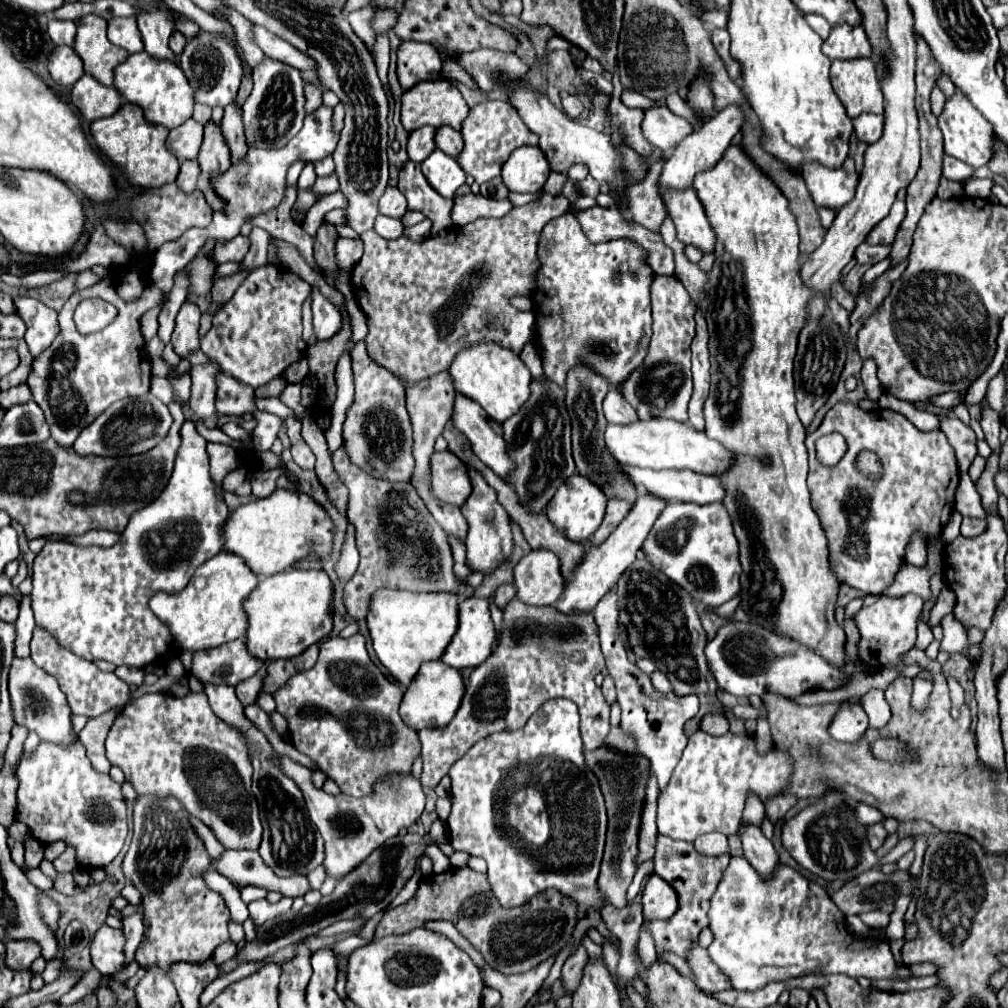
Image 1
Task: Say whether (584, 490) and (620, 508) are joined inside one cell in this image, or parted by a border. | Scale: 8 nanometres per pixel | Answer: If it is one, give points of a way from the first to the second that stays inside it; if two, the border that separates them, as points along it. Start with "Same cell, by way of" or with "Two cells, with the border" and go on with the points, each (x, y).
Two cells, with the border (587, 543), (589, 538), (598, 530), (598, 527), (600, 527), (600, 525), (602, 524), (605, 515), (605, 510), (607, 507), (607, 500)

